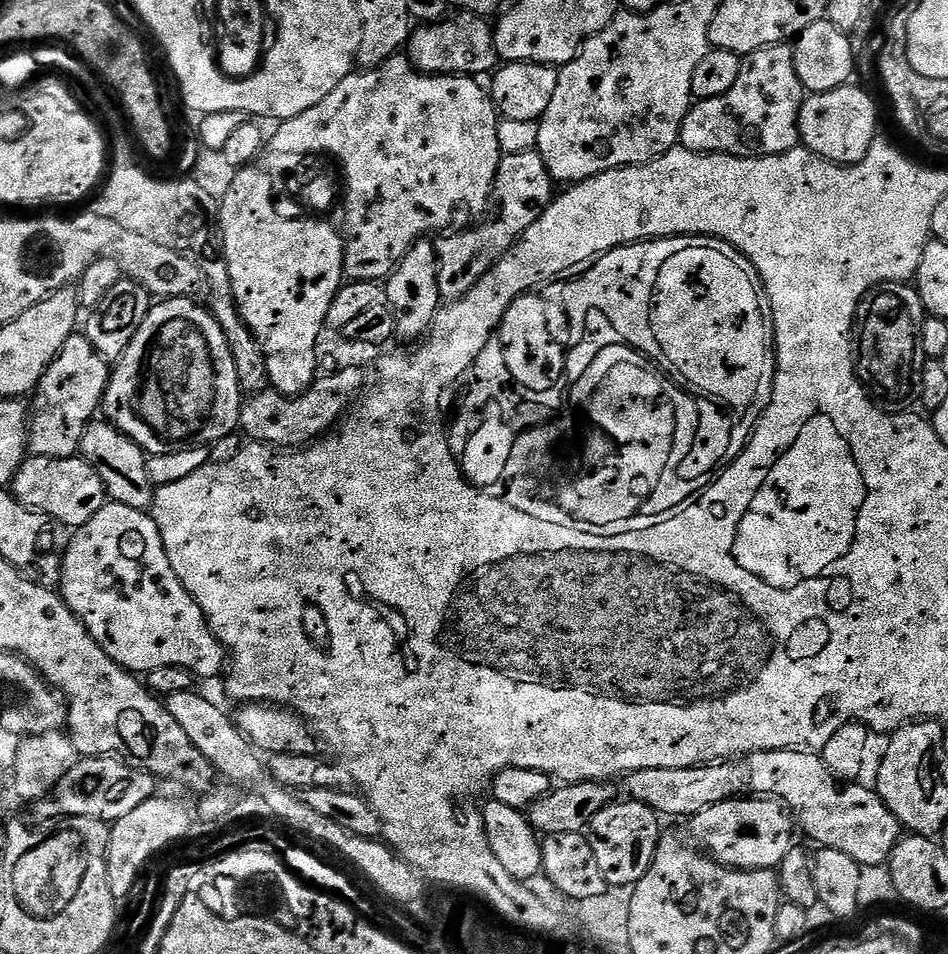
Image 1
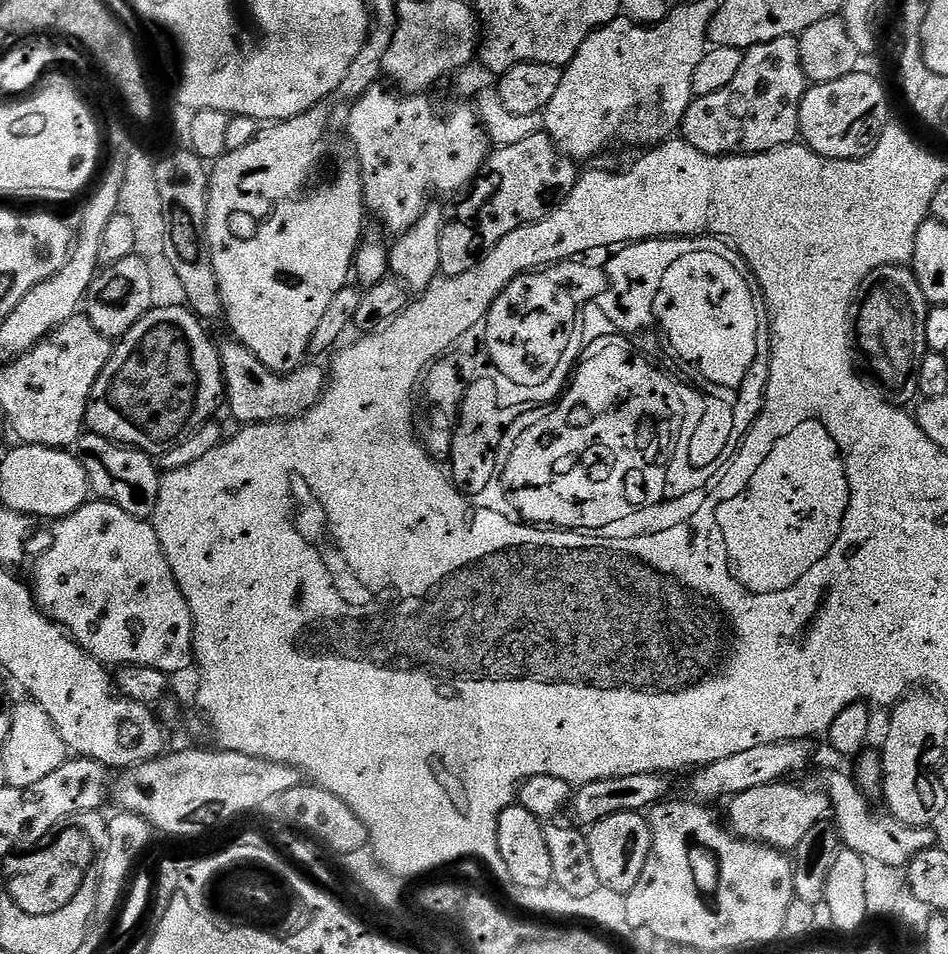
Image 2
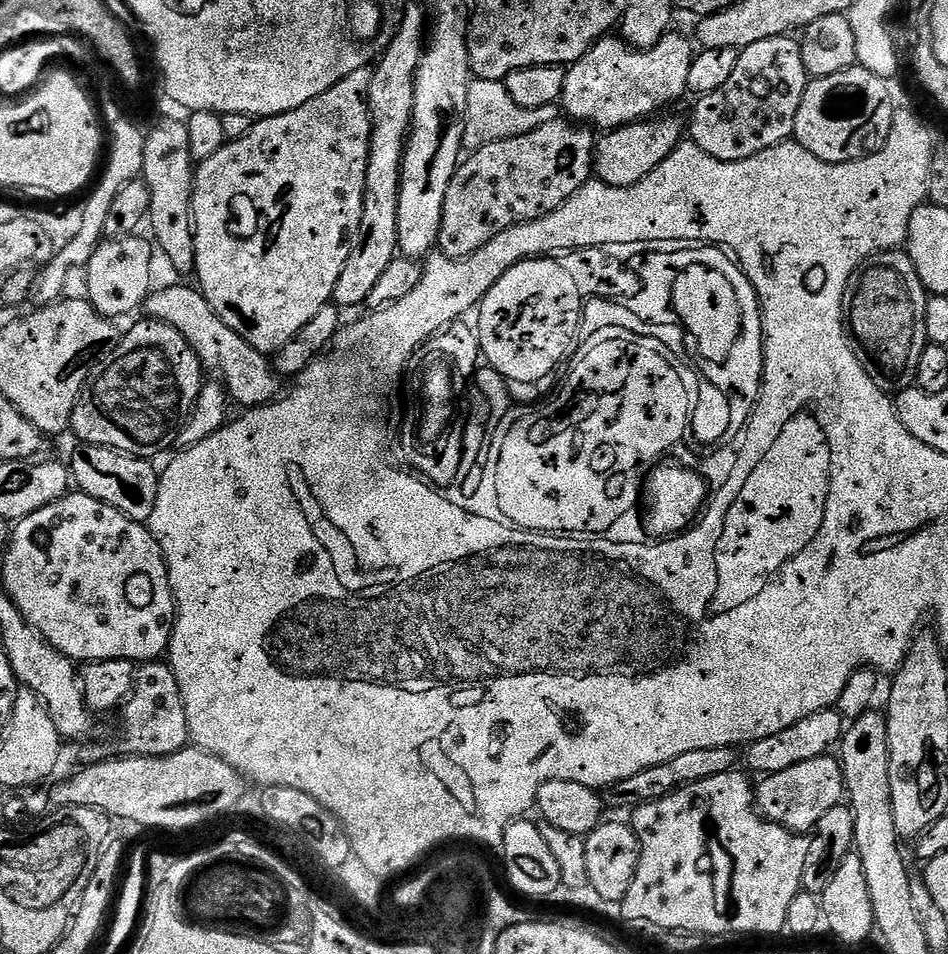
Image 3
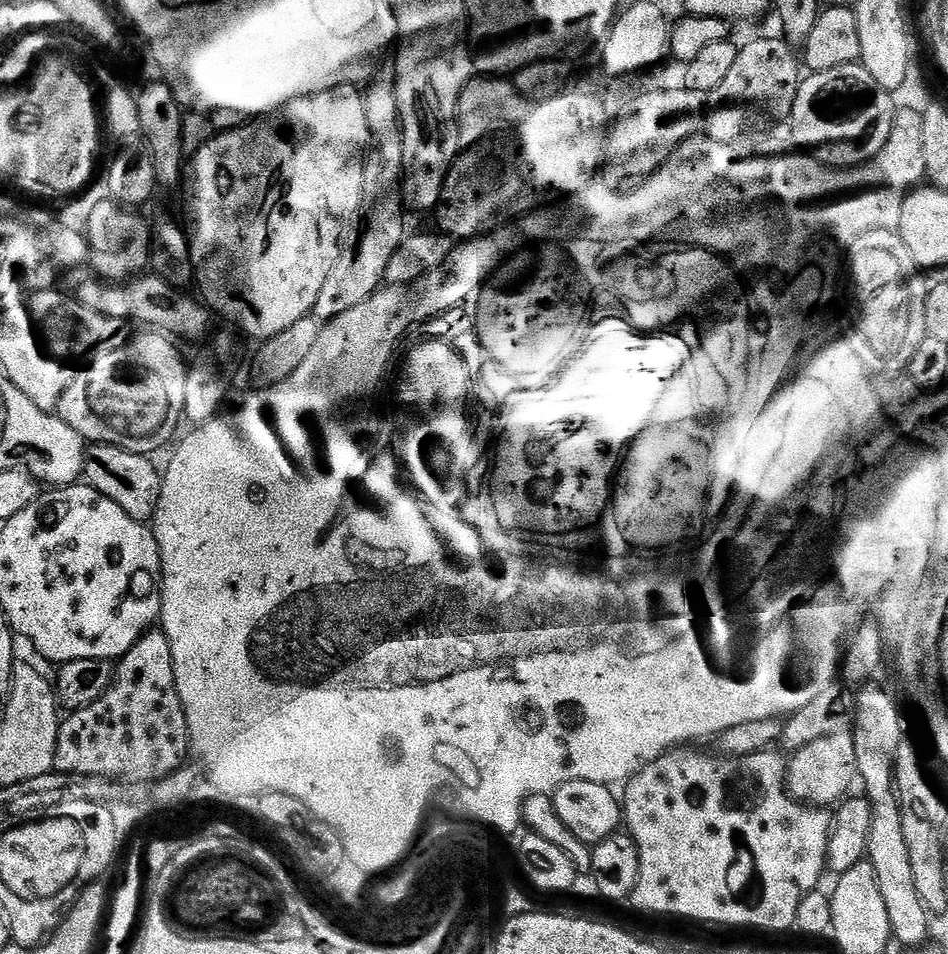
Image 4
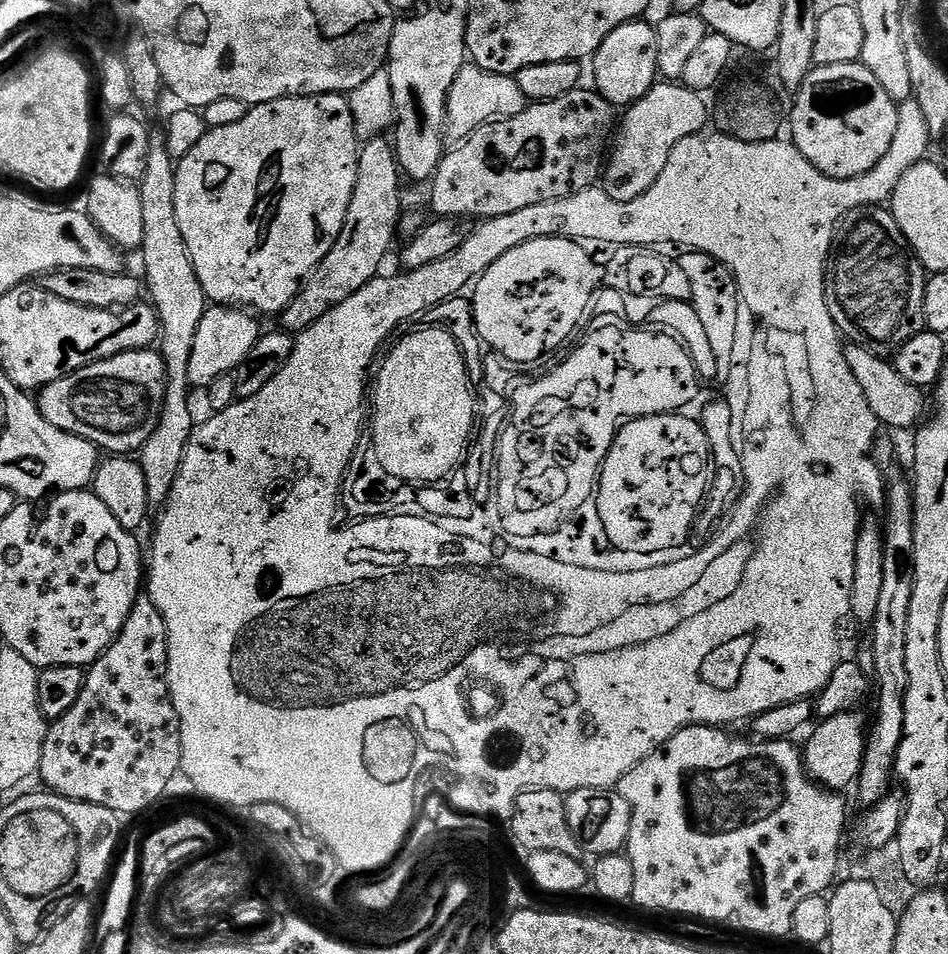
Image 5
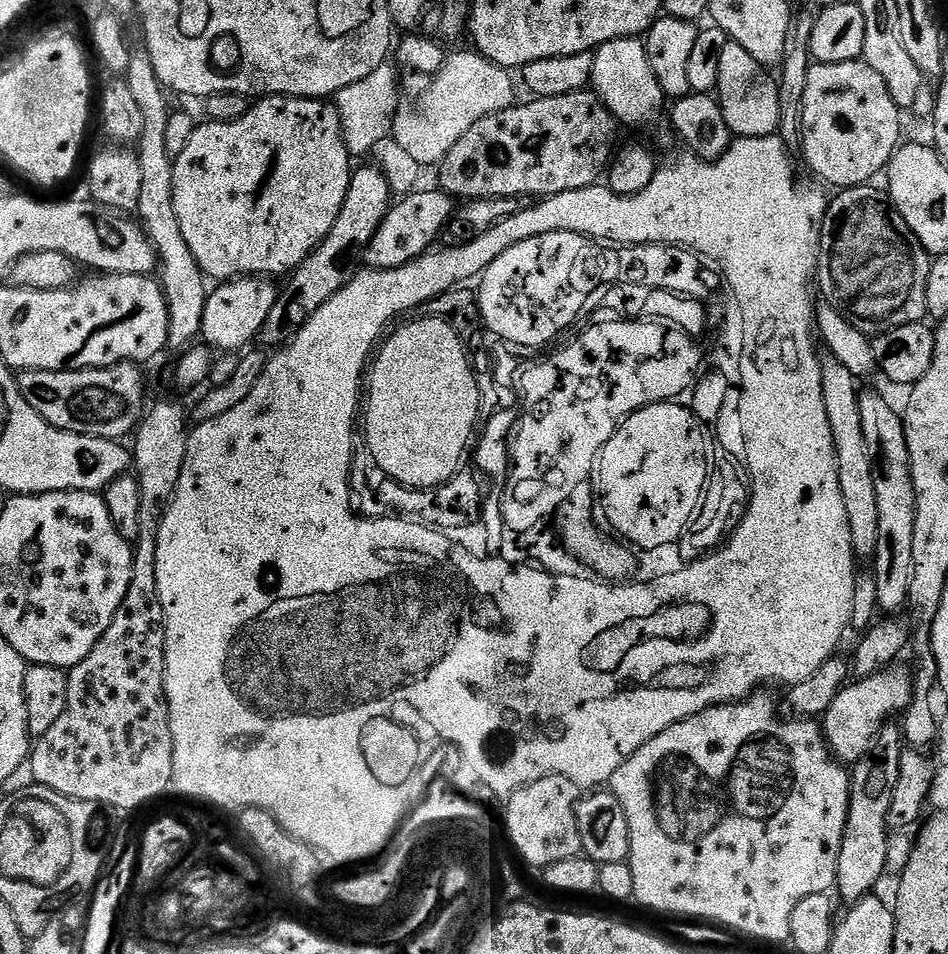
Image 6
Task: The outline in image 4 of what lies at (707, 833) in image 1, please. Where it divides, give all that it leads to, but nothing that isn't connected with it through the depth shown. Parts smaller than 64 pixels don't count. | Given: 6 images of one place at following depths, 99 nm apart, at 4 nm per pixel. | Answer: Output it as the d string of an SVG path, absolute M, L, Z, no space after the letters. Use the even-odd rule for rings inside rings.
M839 732L830 738L810 742L810 746L791 753L786 764L786 791L789 797L808 806L839 805L849 795L848 787L856 779L854 746L848 732Z

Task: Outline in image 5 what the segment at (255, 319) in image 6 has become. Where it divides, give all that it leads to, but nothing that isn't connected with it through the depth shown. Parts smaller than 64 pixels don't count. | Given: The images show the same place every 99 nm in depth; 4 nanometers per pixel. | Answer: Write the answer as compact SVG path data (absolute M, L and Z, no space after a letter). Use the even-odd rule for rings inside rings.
M209 306L204 311L202 322L198 322L198 334L194 338L194 351L190 353L188 367L193 389L207 389L216 378L239 369L246 354L254 350L262 335L262 327L255 318L251 311L240 306Z

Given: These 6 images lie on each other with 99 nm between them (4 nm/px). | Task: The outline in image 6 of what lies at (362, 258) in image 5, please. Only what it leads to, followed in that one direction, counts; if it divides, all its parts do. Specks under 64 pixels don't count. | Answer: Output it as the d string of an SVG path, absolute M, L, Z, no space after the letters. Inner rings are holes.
M357 167L353 171L338 222L334 222L334 230L330 230L324 241L287 277L288 285L279 289L274 310L270 310L258 337L259 343L265 344L265 349L279 350L291 344L309 318L326 306L326 302L330 302L330 298L334 298L334 294L345 288L356 275L356 263L367 253L368 244L394 203L394 193L379 167L371 167Z

